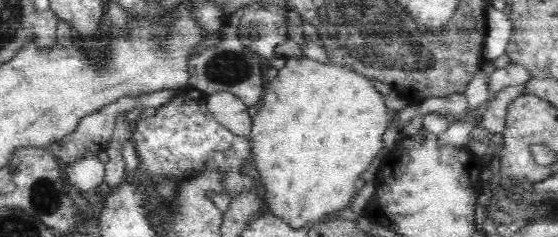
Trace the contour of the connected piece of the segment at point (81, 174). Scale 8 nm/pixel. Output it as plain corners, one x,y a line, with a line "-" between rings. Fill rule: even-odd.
98,156
77,157
73,164
63,167
63,174
68,176
71,186
74,185
82,193
85,190
96,189
103,182
105,165

